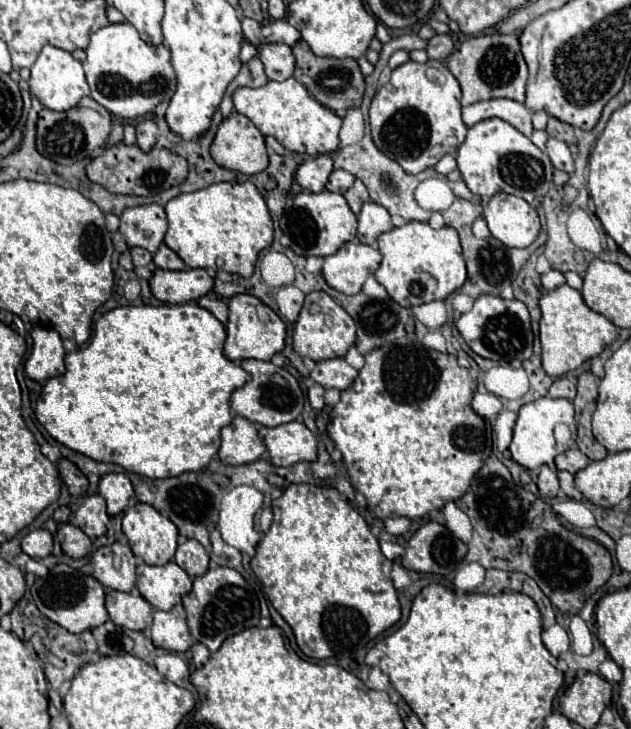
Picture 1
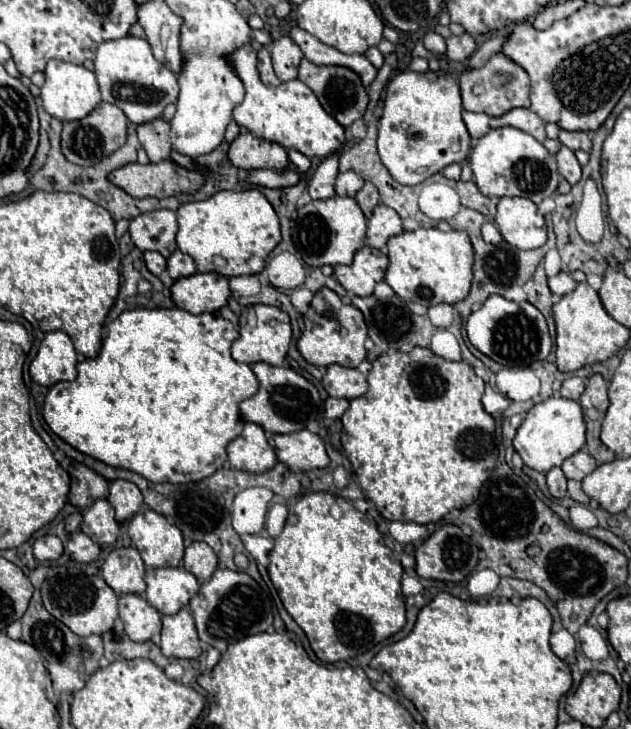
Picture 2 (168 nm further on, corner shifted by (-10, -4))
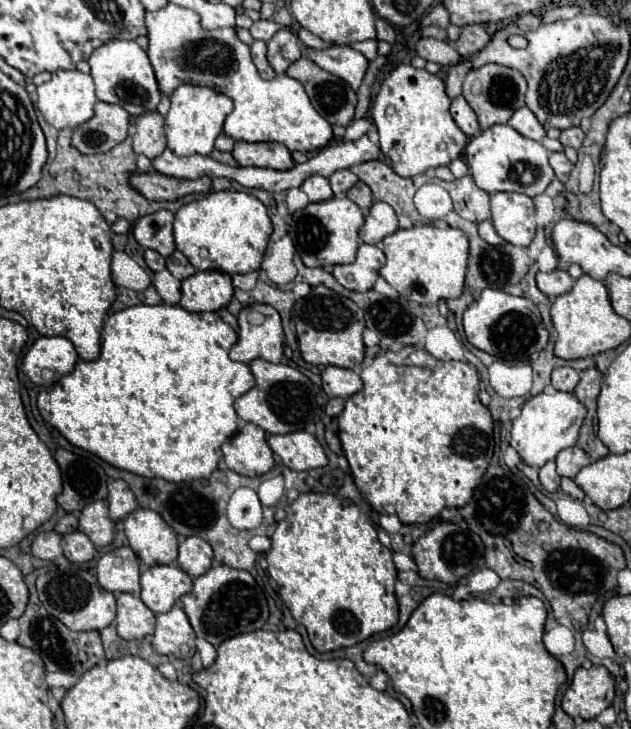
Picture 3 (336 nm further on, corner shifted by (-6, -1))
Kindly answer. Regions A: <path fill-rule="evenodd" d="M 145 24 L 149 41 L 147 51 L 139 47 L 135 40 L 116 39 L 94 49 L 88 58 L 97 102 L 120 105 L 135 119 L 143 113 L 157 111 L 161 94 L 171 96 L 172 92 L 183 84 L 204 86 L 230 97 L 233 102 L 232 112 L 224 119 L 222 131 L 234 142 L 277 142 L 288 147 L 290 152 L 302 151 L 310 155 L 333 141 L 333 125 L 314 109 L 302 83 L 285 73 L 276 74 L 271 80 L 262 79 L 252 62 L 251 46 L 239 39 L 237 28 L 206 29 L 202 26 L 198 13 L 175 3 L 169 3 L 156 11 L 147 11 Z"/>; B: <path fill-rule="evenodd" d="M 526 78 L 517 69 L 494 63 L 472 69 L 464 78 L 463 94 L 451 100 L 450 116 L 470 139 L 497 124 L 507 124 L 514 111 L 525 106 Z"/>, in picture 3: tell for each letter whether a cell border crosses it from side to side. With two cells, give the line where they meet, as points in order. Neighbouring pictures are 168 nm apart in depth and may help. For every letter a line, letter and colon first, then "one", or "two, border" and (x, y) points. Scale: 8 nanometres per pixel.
A: two, border (147, 51), (147, 57), (151, 64), (157, 87), (161, 93)
B: two, border (463, 94), (463, 98), (477, 119), (480, 130)

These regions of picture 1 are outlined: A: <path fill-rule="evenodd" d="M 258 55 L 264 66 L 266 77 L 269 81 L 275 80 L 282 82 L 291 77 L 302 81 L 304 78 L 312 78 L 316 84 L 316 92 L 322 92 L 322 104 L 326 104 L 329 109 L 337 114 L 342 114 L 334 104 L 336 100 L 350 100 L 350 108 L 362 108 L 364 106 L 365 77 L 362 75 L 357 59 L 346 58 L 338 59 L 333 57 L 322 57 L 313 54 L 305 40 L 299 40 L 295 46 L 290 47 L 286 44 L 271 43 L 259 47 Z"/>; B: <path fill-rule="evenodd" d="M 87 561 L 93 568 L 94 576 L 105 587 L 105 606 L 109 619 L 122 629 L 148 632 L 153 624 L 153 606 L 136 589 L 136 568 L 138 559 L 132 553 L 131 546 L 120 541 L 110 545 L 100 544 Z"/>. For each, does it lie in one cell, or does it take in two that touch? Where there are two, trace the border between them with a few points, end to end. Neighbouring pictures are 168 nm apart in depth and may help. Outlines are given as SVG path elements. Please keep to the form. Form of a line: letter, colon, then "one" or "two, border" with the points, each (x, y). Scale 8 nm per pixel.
A: two, border (292, 47), (291, 52), (294, 59), (293, 76)
B: two, border (135, 588), (129, 591), (105, 589)

